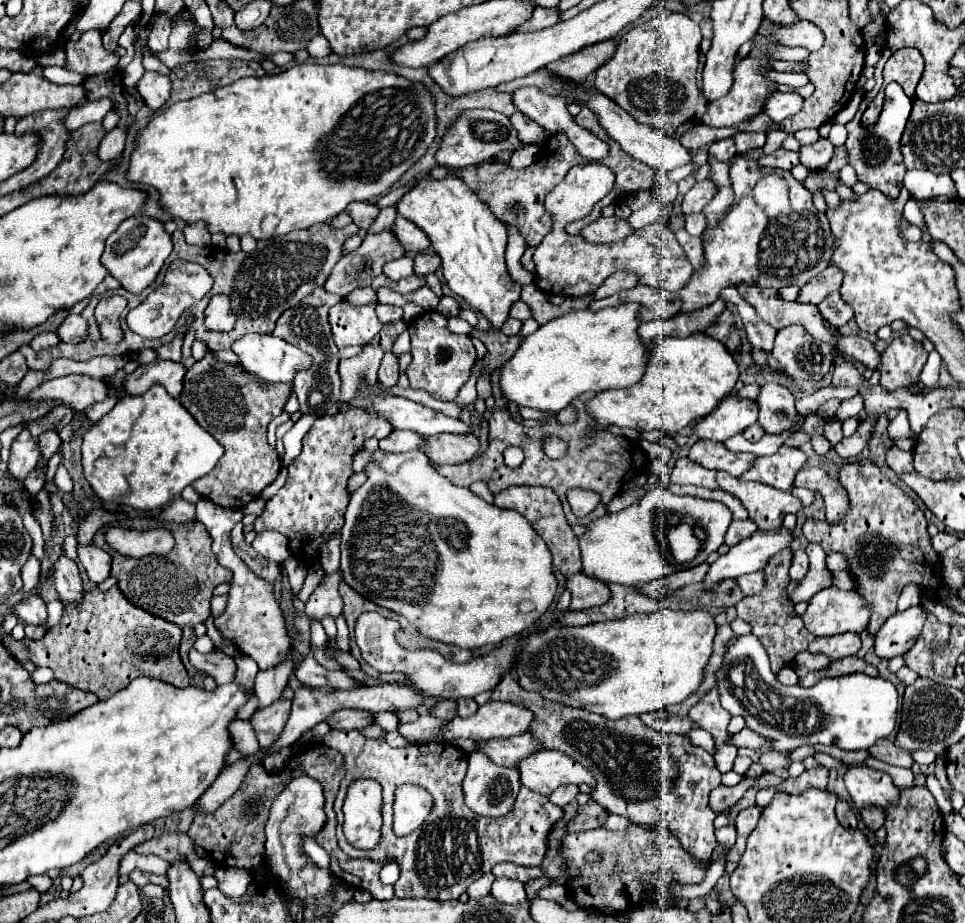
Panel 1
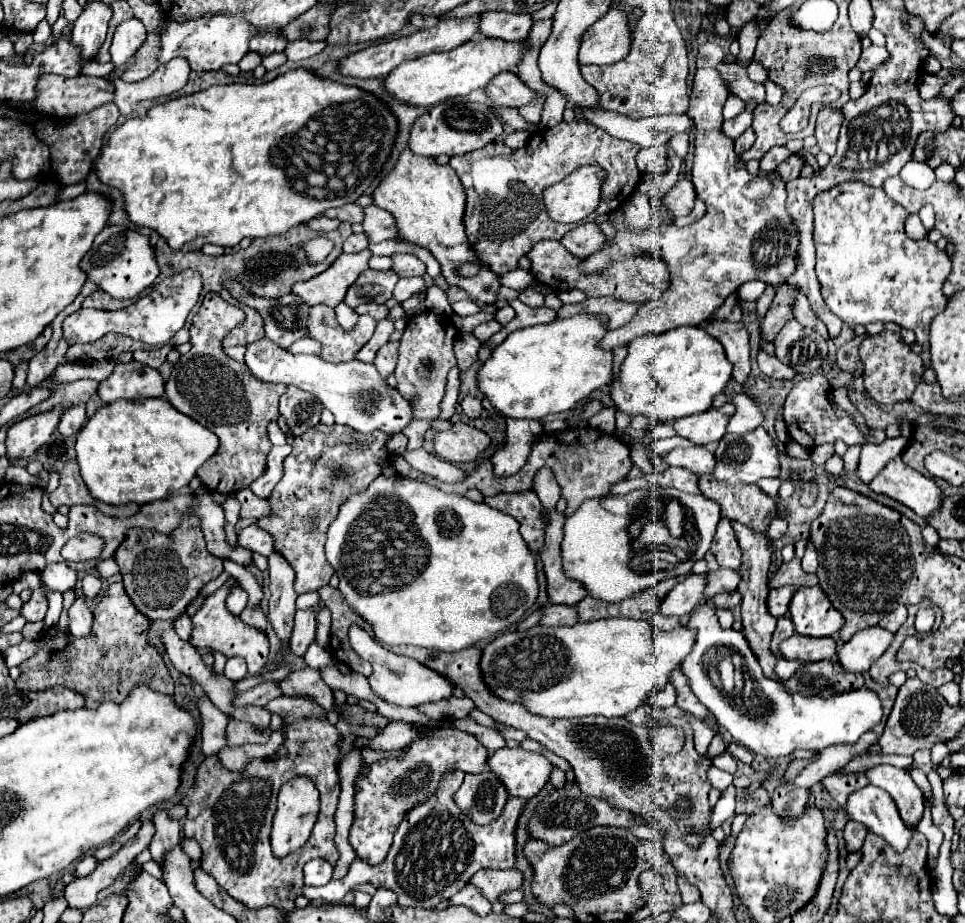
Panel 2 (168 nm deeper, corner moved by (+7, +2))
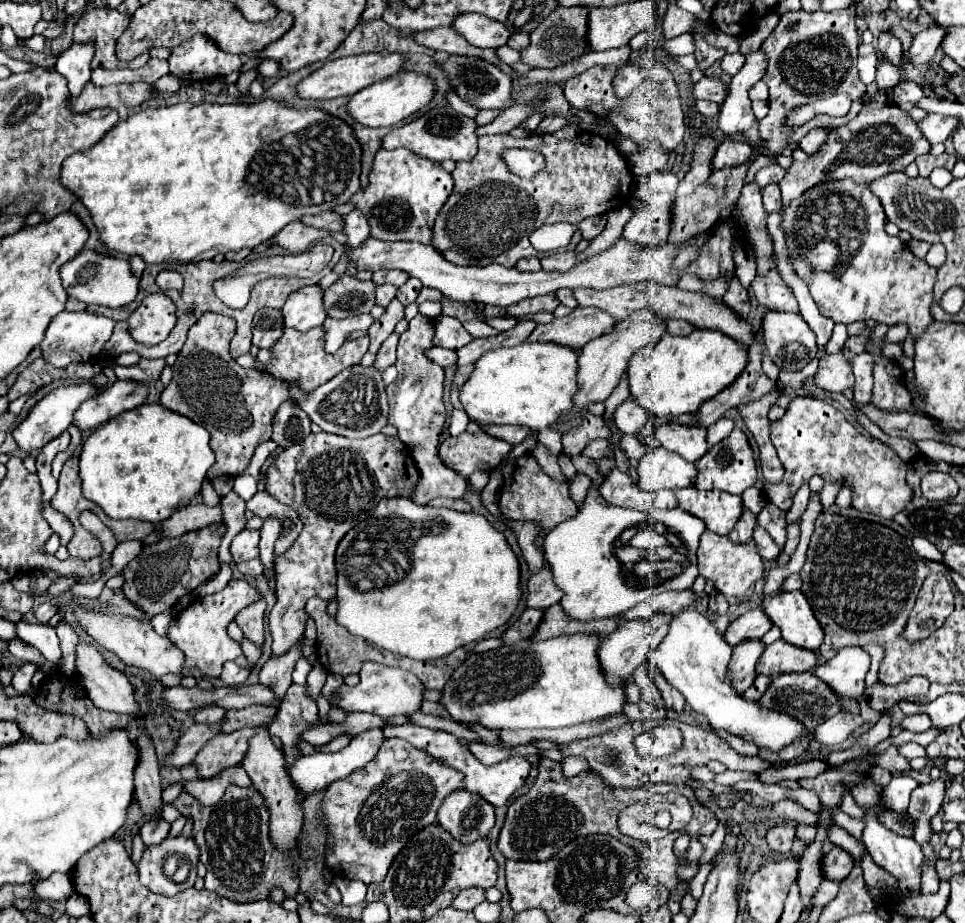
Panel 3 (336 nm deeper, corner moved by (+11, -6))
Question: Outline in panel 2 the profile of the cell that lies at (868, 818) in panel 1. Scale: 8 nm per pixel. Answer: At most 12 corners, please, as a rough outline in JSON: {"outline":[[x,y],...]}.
{"outline":[[849,820],[843,830],[847,852],[859,852],[865,826]]}

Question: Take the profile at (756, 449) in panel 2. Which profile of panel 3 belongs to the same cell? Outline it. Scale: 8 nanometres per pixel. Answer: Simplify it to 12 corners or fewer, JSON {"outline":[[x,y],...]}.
{"outline":[[739,428],[699,462],[697,486],[743,494],[757,462]]}

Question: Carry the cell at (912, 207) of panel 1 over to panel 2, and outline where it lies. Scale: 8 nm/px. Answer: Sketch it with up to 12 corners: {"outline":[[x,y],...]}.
{"outline":[[931,205],[918,212],[922,224],[927,230],[935,225],[935,212]]}

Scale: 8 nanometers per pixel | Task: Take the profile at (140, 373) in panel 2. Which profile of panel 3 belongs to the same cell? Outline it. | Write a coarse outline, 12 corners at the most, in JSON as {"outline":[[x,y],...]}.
{"outline":[[117,380],[85,400],[73,422],[91,432],[145,404],[145,384]]}

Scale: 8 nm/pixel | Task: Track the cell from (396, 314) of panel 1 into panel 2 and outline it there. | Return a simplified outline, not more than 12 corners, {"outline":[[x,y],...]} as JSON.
{"outline":[[361,304],[357,314],[369,314],[381,320],[389,314],[385,304]]}

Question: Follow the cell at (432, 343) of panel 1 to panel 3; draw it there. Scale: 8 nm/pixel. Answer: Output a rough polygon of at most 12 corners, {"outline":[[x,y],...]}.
{"outline":[[417,314],[397,344],[389,424],[415,446],[415,504],[463,498],[465,478],[437,454],[443,368],[425,352],[435,324]]}

